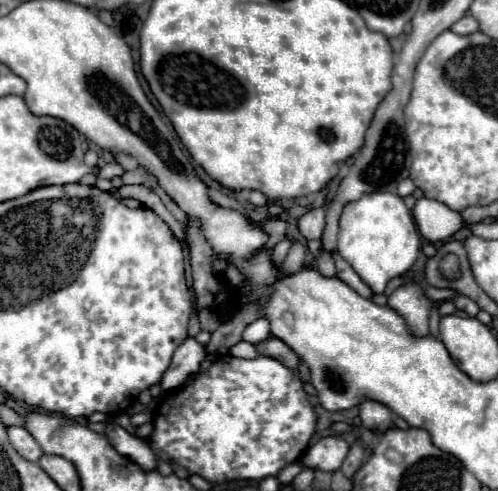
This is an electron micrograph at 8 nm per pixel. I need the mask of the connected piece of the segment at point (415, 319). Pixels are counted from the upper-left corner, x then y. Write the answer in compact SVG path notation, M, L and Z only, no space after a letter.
M404 284L398 290L392 292L388 298L388 306L396 310L404 322L408 324L410 332L414 336L428 336L428 312L430 312L430 300L424 296L420 284Z

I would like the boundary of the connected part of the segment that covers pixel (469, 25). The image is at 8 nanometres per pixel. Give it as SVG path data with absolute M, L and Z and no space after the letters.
M466 14L464 18L460 18L460 20L452 26L452 30L454 30L456 34L472 34L472 32L478 30L478 22L476 22L476 18L472 18L470 14Z

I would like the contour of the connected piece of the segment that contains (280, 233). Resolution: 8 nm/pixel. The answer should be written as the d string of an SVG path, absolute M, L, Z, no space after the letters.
M270 220L268 224L264 224L262 226L262 230L270 236L270 240L268 240L268 246L274 246L274 244L278 244L284 236L286 236L286 224L282 222L282 220Z

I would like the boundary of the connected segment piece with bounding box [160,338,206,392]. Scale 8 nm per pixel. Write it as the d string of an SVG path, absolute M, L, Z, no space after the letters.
M186 338L174 352L172 356L172 364L170 368L164 372L160 386L170 392L176 390L188 374L196 372L202 364L202 360L206 358L206 346L200 344L196 338Z

